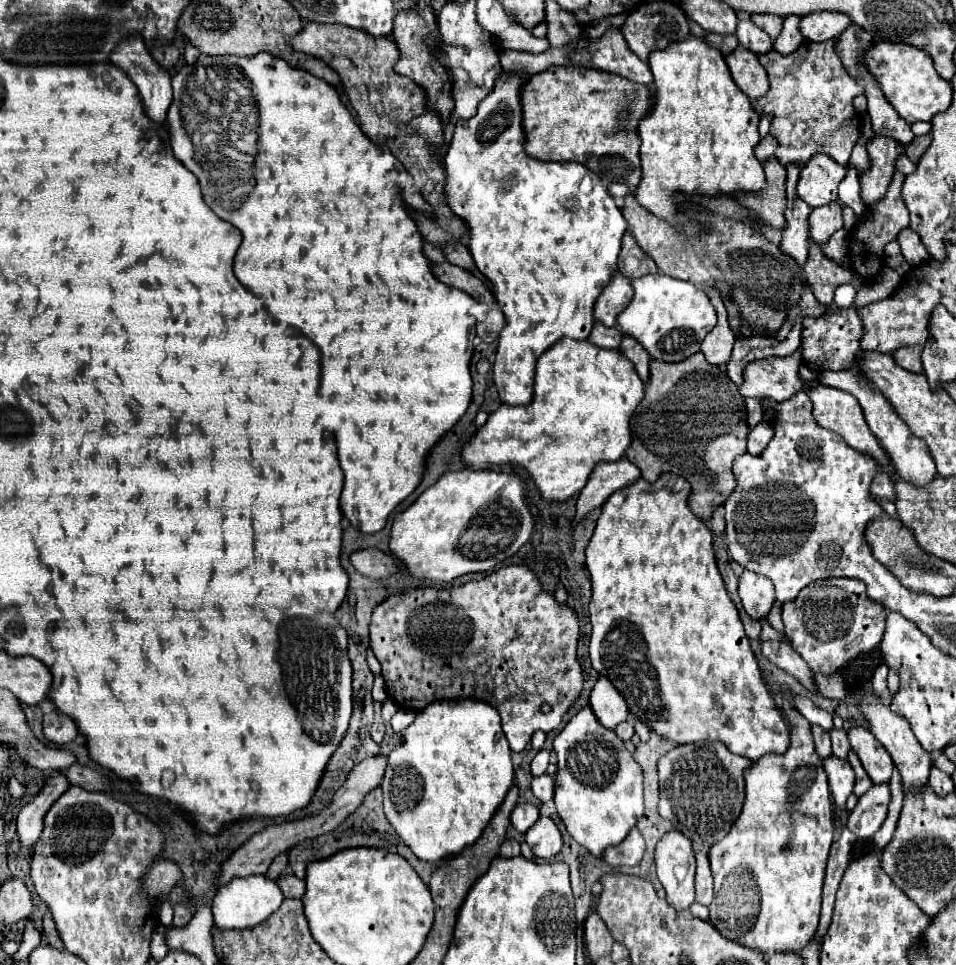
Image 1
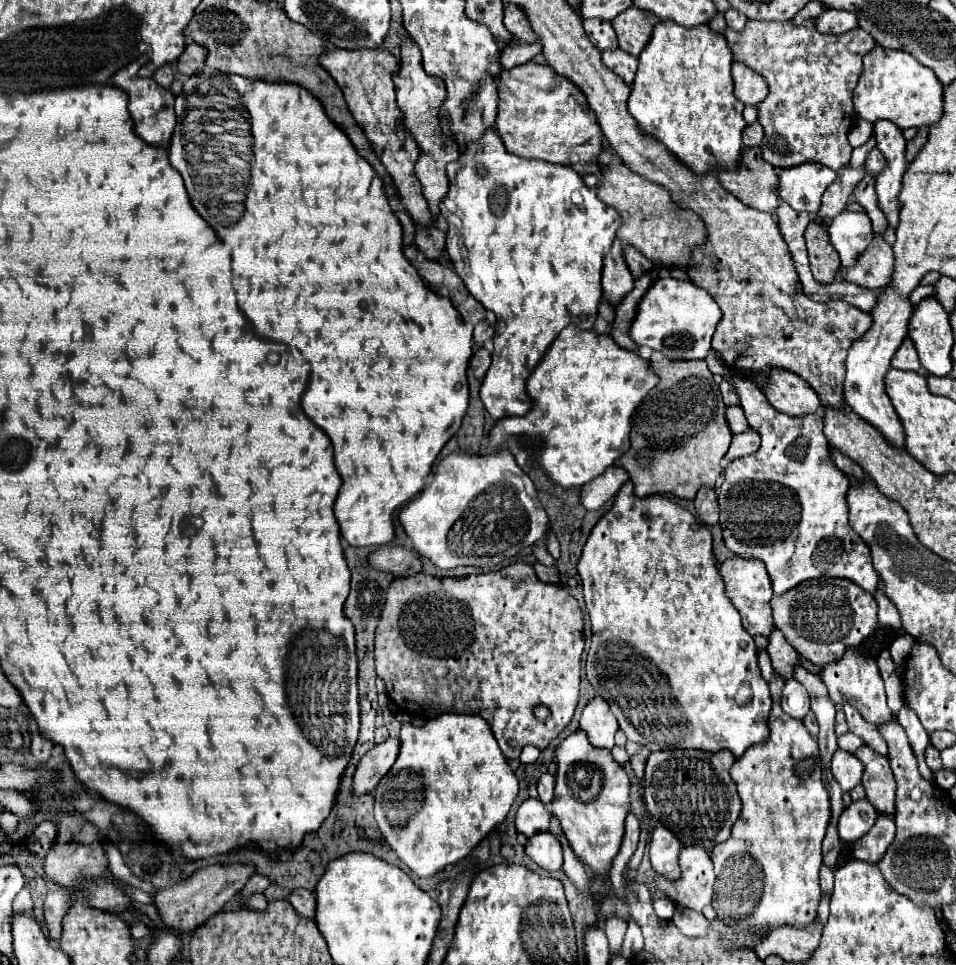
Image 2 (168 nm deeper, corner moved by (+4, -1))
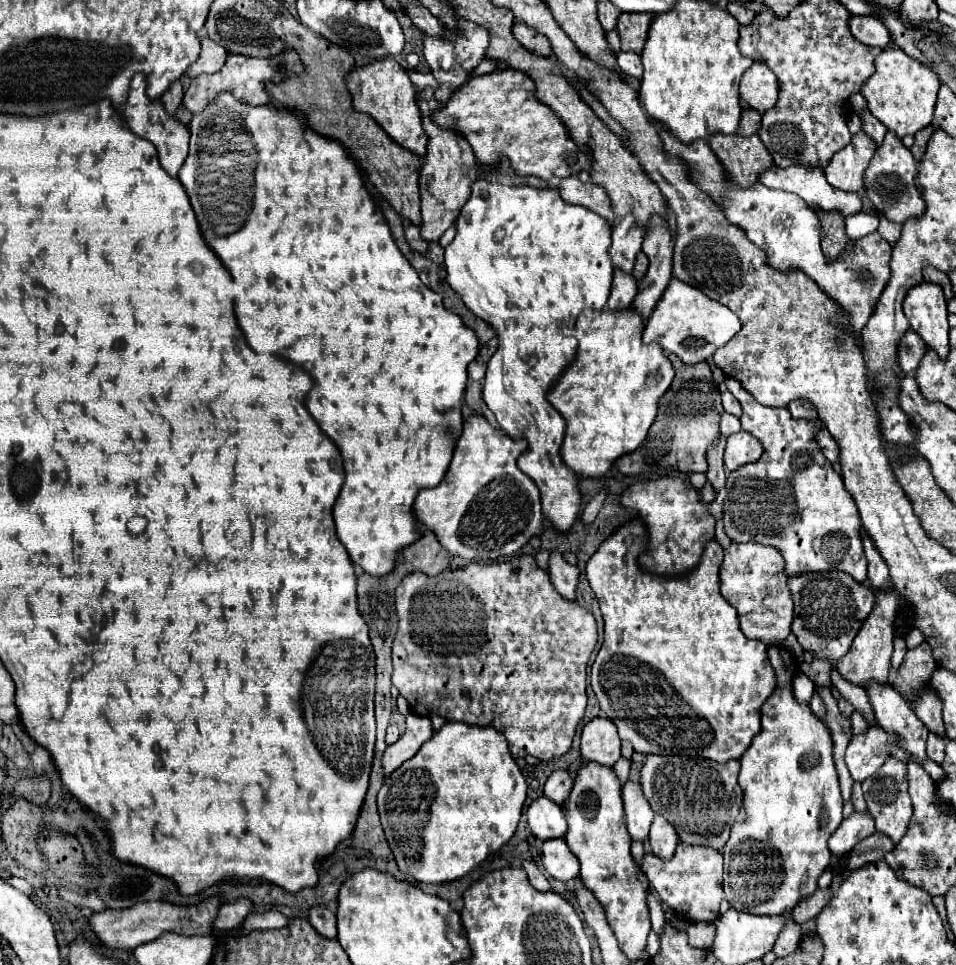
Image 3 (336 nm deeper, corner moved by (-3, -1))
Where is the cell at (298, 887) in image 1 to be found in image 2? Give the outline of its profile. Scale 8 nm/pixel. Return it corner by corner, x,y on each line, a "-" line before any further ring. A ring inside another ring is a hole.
293,891
289,901
291,901
291,905
295,907
295,911
299,915
315,919
315,907
317,907
315,893
311,893
311,891

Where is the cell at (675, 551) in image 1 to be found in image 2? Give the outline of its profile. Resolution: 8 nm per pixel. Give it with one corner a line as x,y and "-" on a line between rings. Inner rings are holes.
627,481
619,489
611,511
605,513
599,519
599,523
593,527
583,547
583,555
577,563
577,573
583,583
583,595
585,595
587,611
591,615
591,625
593,625
593,643
587,657
587,679
593,685
595,693
609,703
609,709
615,715
619,729
625,733
629,741
635,741
645,747
653,747
653,751
701,749
701,751
717,753
721,749
729,749
735,757
741,757
751,745
757,745
769,737
769,727
767,727
767,717
771,711
769,685
761,677
761,671
757,665
757,647
753,637
747,631
743,631
737,609
729,603
727,595
723,595
725,587
719,573
719,565
713,555
711,531
703,521
693,517
687,509
679,507
665,495
655,495
647,499
635,497
633,483

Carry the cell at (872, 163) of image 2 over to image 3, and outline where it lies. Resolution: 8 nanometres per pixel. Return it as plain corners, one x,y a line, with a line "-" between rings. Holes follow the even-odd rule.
864,111
860,117
862,117
862,121
864,121
864,133
866,133
868,137
872,137
874,143
878,143
878,147
880,147
880,143
884,141
884,135
886,135
888,129
886,129
882,123
878,123
868,111

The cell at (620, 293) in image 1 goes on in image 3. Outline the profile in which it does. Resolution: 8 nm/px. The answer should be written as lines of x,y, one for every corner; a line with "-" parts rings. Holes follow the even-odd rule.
626,215
612,231
612,245
608,253
614,267
632,275
636,255
642,249
642,241
644,241
644,231
634,223
632,215

